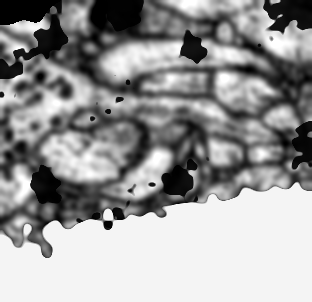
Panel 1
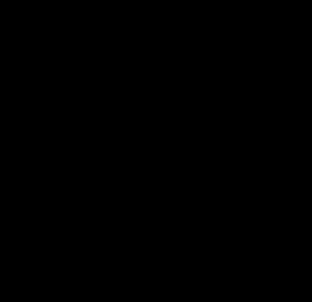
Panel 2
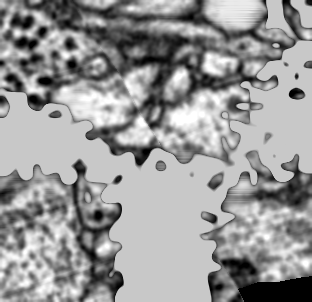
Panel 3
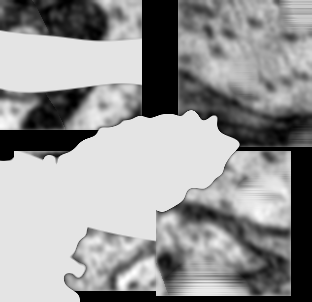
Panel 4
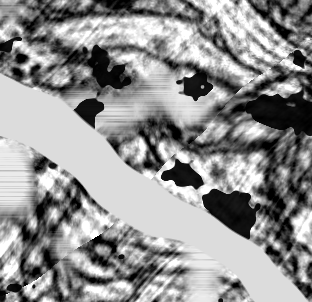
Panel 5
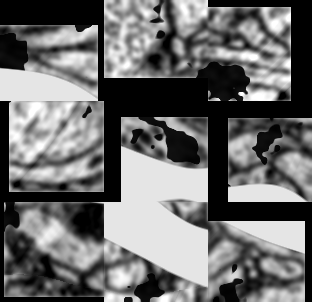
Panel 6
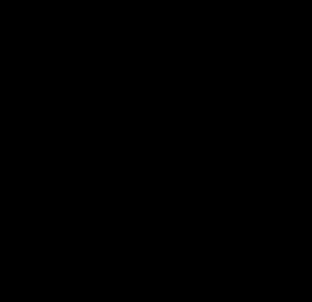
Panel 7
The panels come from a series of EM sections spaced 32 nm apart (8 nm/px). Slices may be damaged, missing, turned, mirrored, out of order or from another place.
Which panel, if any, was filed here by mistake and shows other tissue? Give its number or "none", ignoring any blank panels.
4

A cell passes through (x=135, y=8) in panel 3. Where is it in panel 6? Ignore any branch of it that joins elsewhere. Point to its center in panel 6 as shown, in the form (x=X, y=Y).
(x=80, y=62)

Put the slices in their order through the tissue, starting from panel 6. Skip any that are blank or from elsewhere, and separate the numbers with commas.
6, 1, 3, 5

